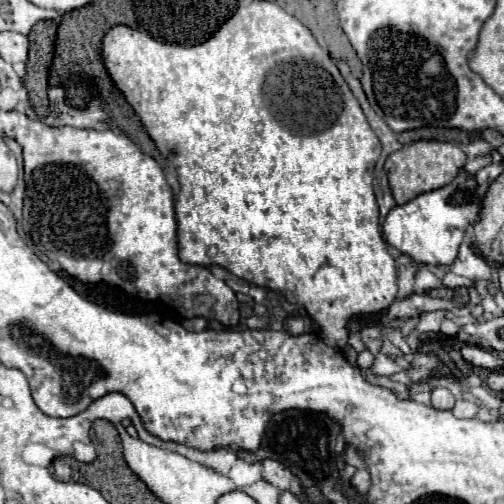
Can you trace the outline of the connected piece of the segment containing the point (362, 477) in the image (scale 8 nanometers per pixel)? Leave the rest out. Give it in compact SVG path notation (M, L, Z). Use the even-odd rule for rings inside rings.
M356 470L356 474L352 476L352 486L360 492L360 494L366 494L368 488L370 488L370 476L366 470Z

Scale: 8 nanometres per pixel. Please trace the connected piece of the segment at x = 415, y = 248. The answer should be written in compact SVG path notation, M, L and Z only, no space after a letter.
M460 170L450 184L420 194L402 206L394 206L386 216L382 228L388 244L400 250L402 254L408 254L414 262L450 266L458 256L458 248L464 240L466 228L480 218L480 212L482 198L478 196L476 176L466 170Z

